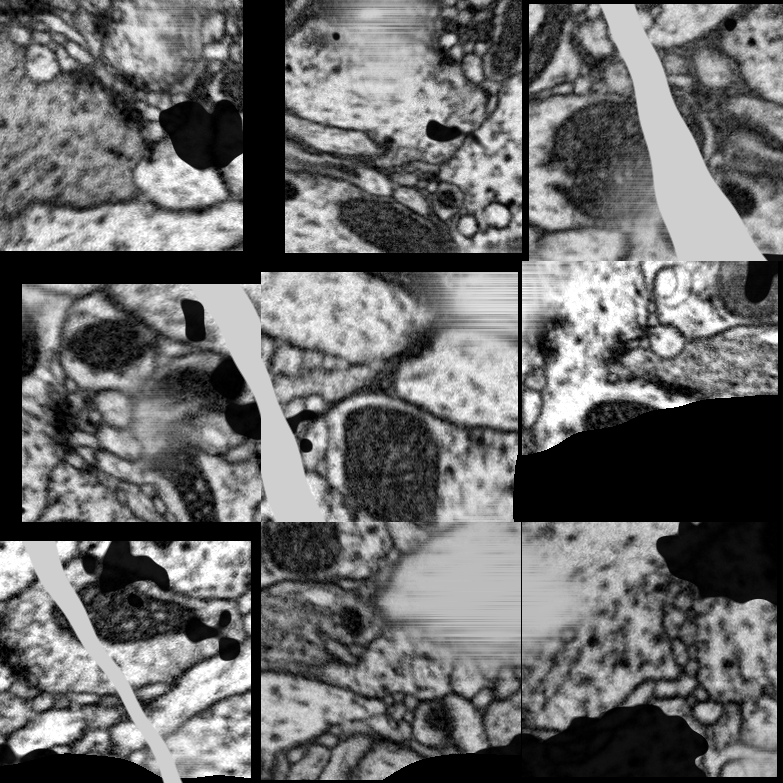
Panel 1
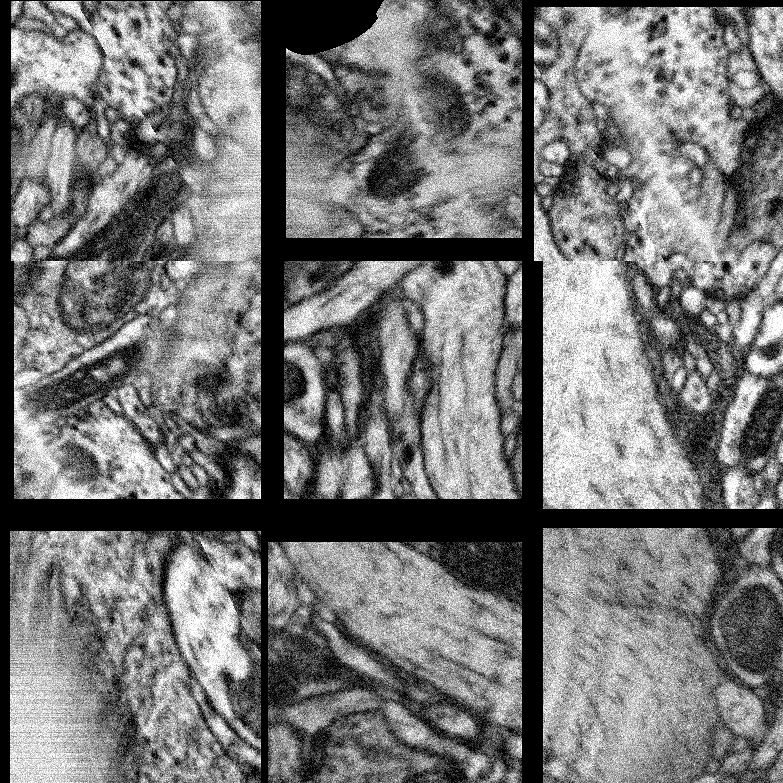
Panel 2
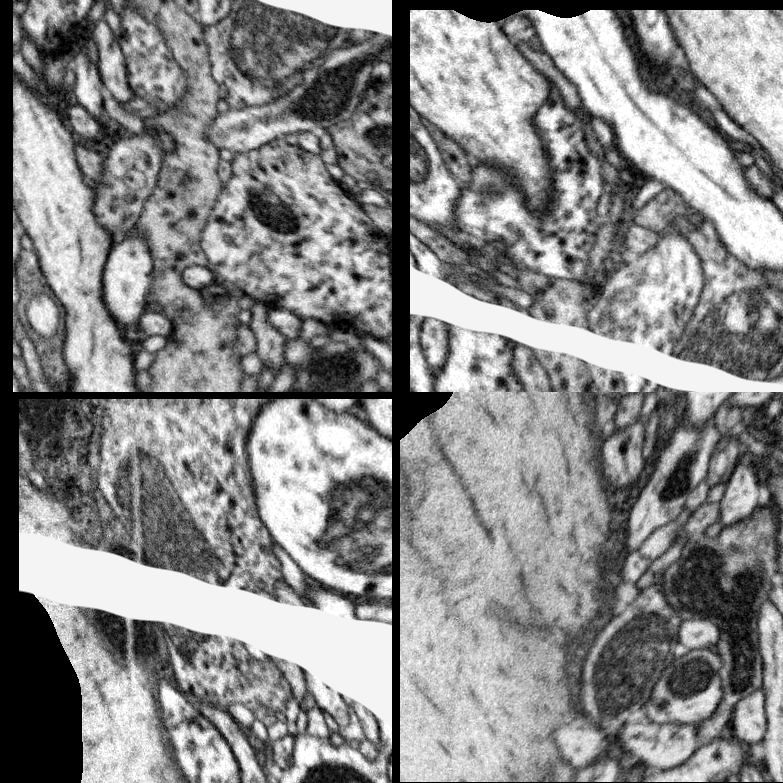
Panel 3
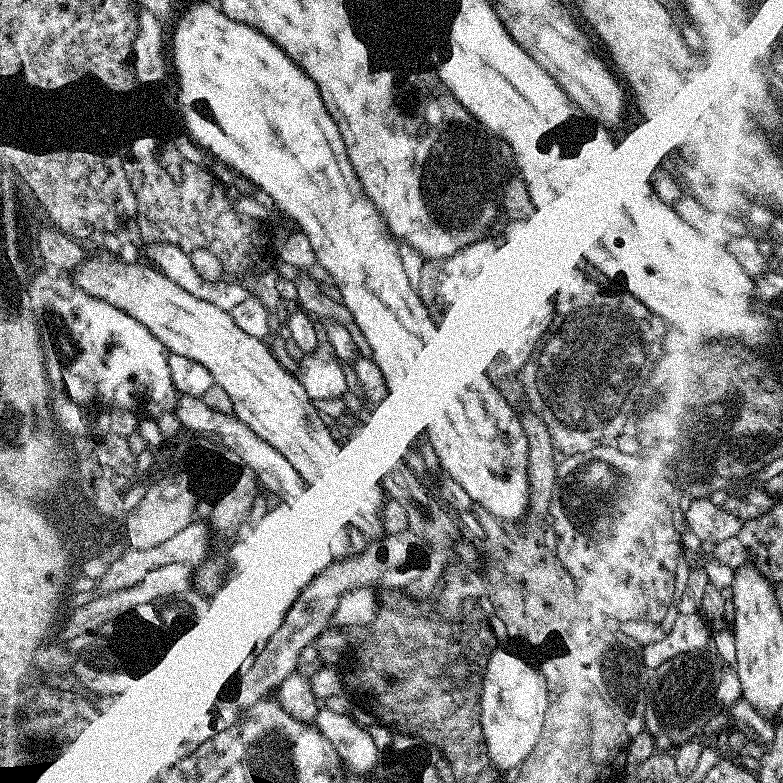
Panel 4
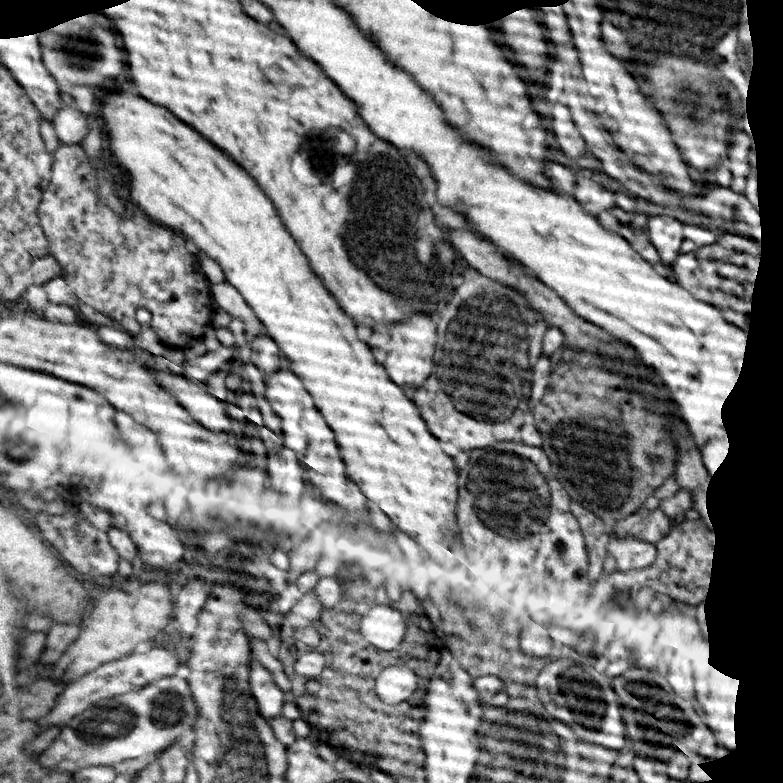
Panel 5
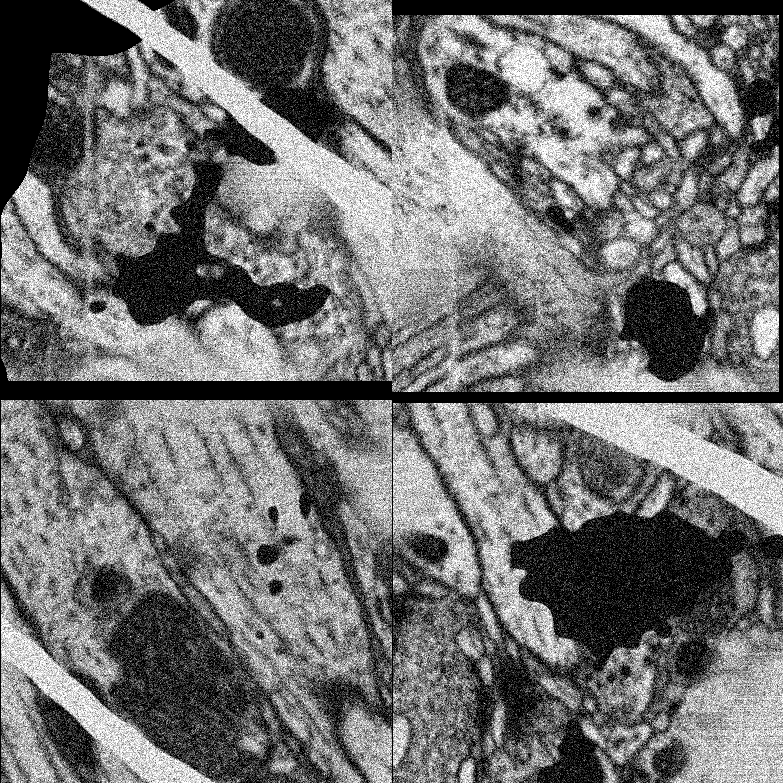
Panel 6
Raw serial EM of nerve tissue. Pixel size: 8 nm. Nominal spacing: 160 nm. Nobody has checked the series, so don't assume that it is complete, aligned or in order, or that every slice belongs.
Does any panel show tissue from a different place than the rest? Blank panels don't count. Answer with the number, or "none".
1

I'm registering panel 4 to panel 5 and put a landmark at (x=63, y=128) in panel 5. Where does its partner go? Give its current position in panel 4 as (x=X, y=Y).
(x=148, y=61)

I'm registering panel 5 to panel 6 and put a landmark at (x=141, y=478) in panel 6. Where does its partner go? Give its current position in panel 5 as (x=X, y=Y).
(x=328, y=44)

